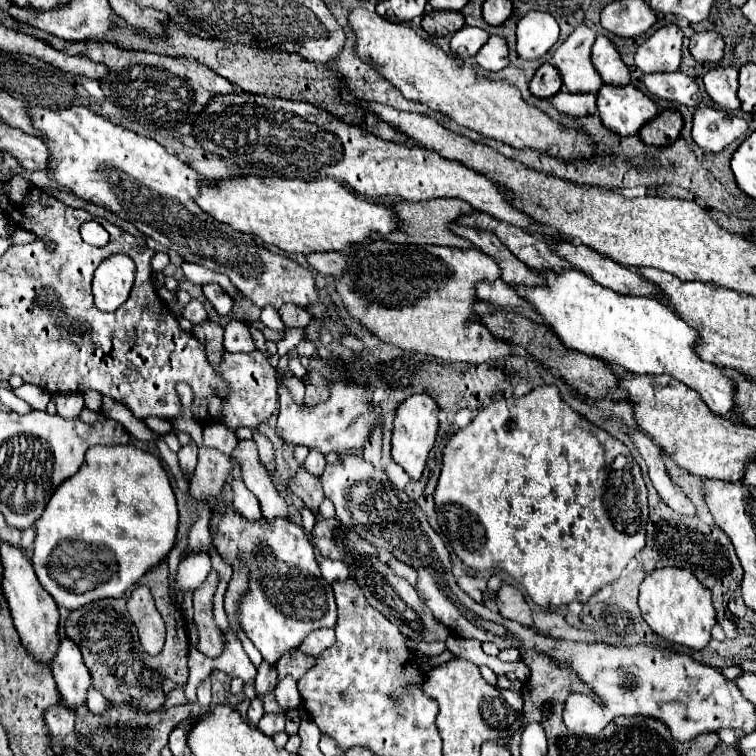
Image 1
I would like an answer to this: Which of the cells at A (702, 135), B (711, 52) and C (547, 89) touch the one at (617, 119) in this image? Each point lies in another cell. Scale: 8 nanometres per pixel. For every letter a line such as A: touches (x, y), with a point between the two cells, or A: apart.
A: apart
B: apart
C: apart

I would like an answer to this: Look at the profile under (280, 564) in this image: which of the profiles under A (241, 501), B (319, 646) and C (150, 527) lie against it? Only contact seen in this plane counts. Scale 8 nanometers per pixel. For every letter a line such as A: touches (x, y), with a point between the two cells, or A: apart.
A: touches (243, 517)
B: touches (312, 631)
C: apart

